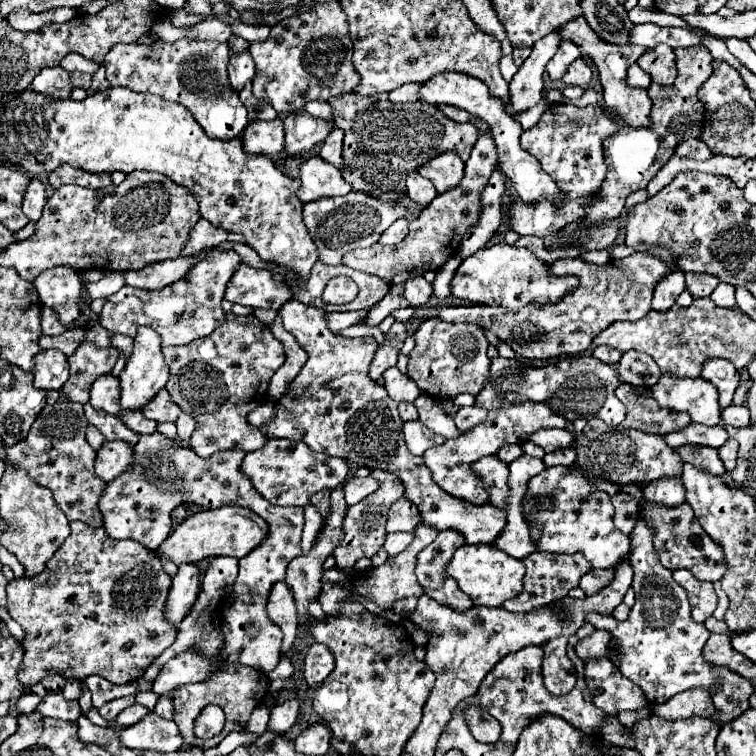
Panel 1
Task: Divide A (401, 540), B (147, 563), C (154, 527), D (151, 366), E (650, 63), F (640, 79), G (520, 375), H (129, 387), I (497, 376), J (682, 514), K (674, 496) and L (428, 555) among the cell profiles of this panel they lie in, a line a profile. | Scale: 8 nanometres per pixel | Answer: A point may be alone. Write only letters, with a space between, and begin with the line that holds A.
A
B
C
D H
E
F
G I
J
K
L

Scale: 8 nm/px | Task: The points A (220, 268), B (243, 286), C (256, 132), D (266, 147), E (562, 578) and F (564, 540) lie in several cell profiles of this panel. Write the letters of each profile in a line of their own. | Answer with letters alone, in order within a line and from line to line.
A
B
C D
E
F

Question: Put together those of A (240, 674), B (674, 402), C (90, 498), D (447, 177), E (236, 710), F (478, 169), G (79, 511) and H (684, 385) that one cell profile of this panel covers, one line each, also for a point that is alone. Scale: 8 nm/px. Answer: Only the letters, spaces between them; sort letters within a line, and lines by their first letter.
A E
B H
C G
D
F

